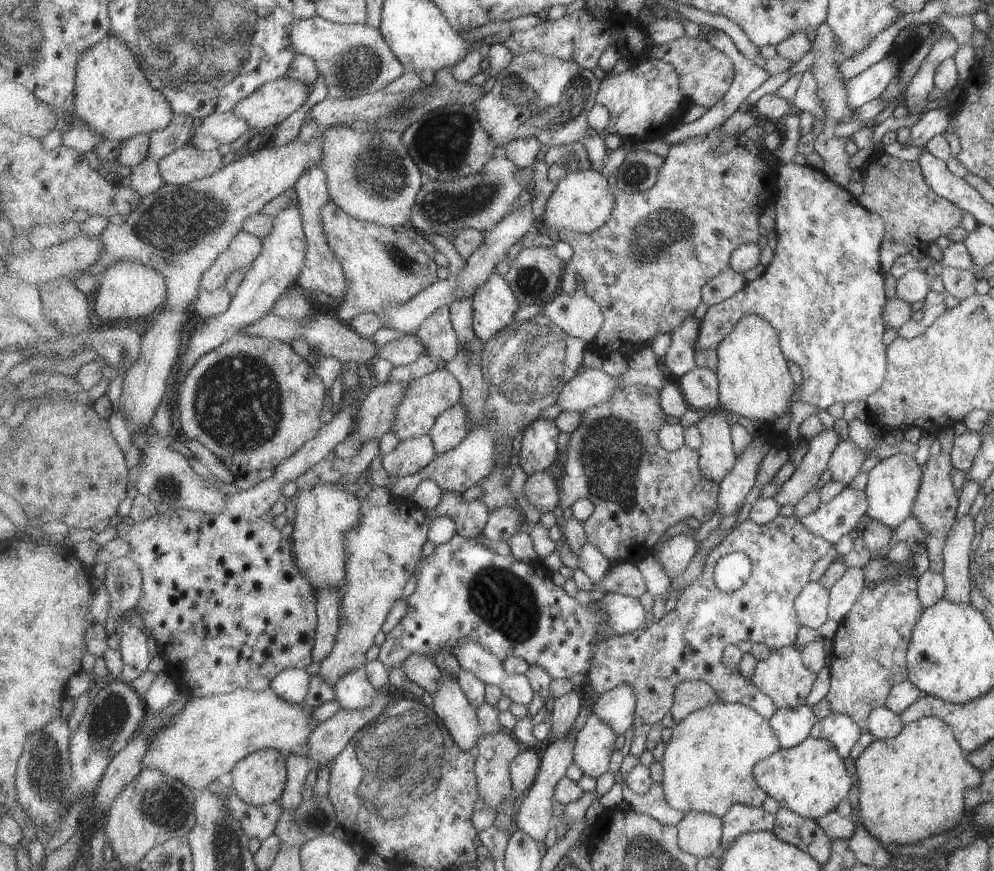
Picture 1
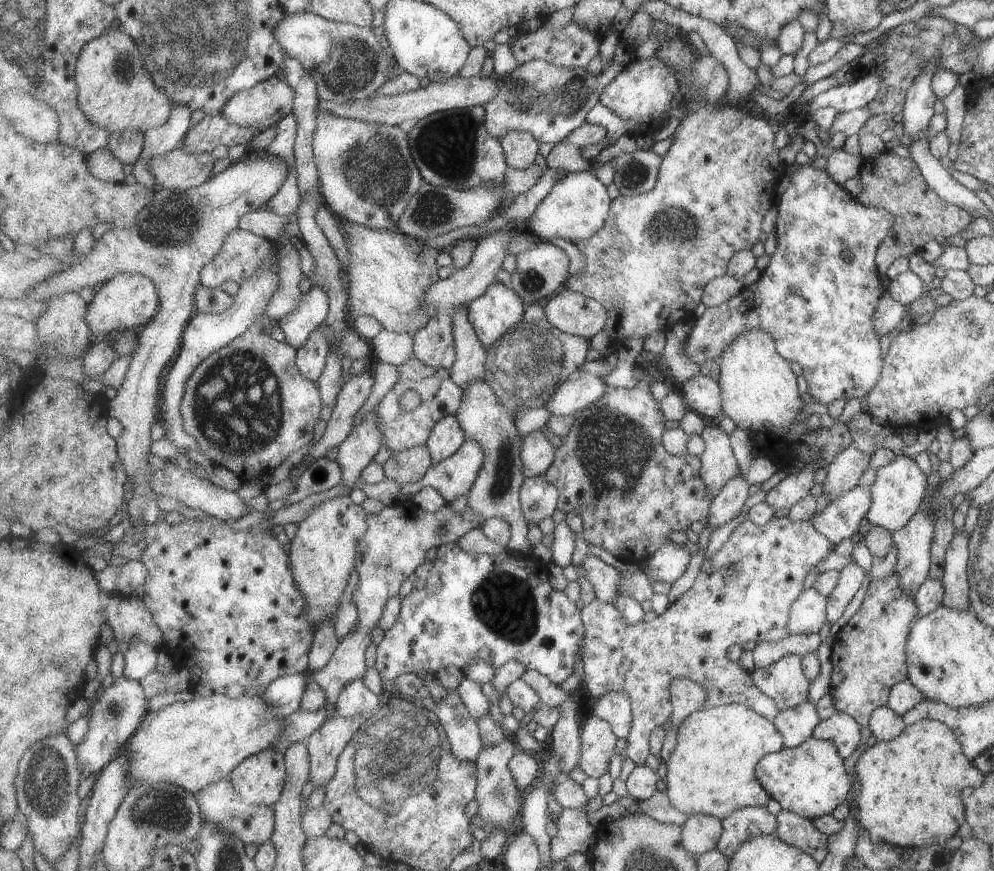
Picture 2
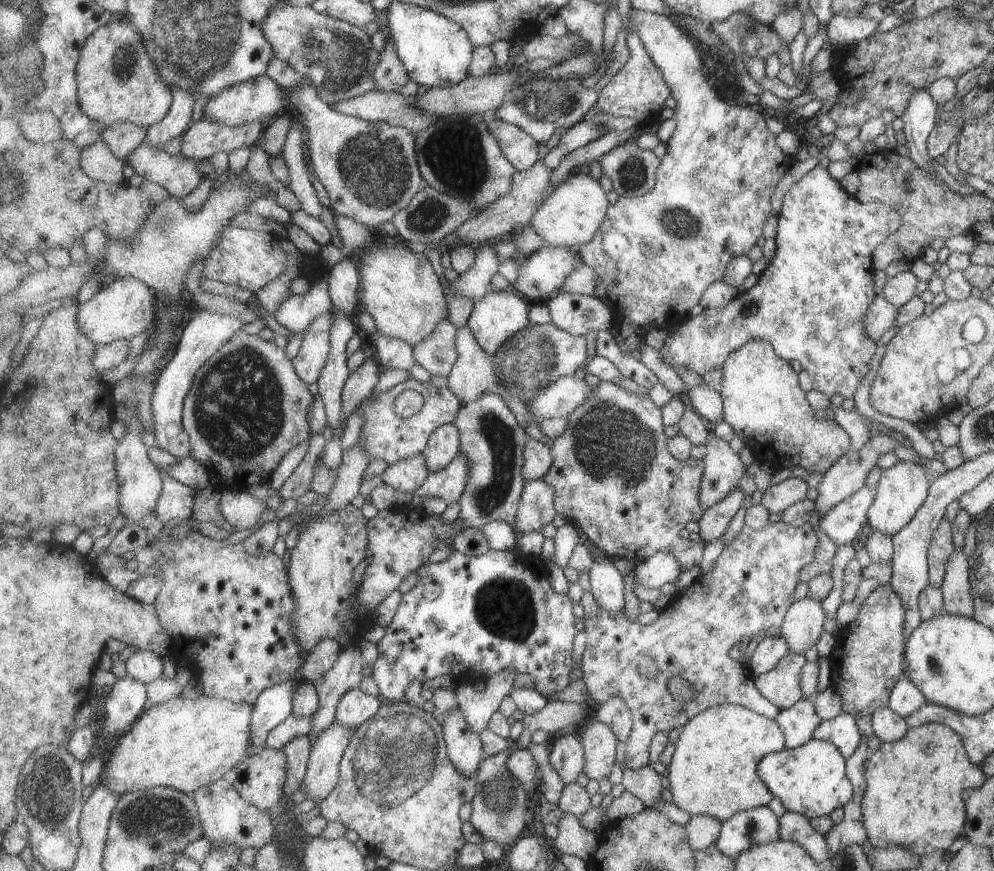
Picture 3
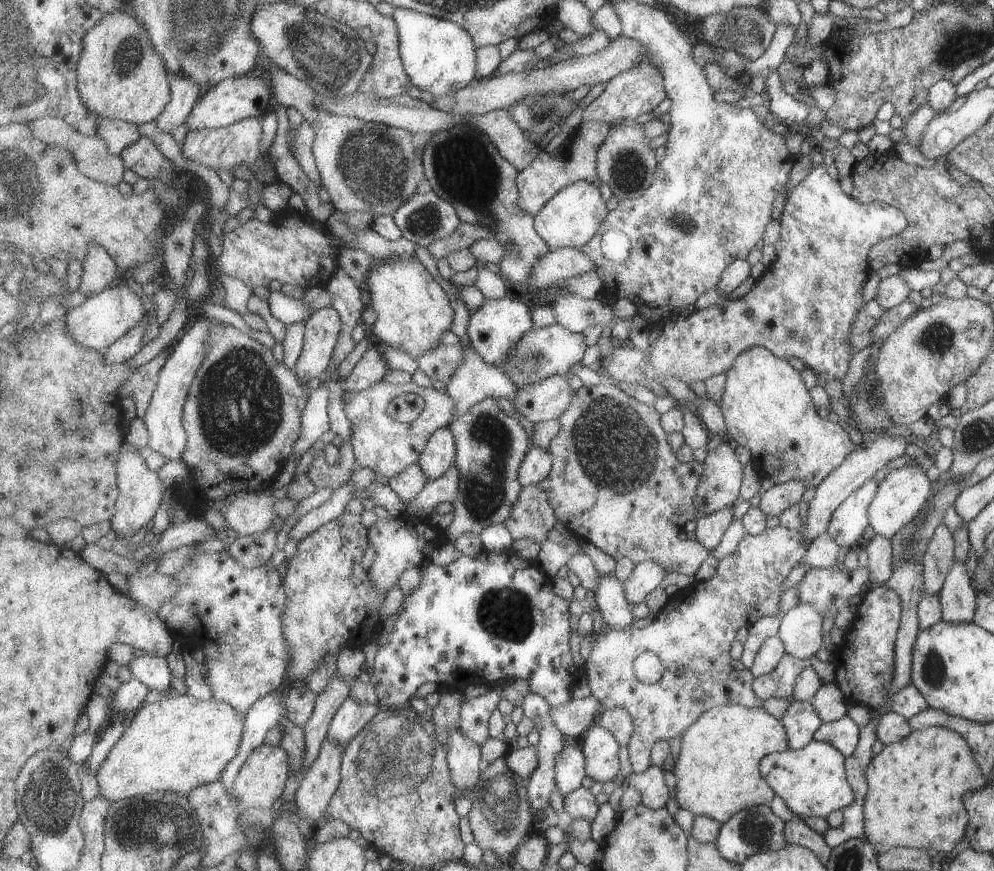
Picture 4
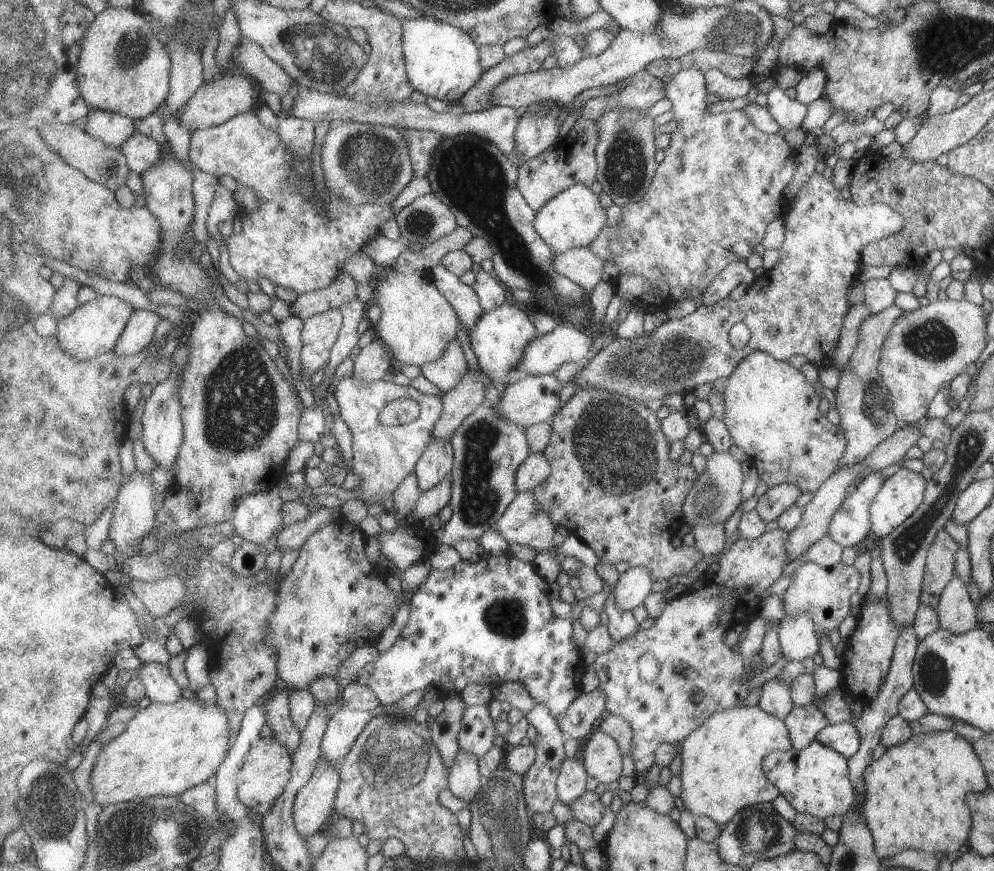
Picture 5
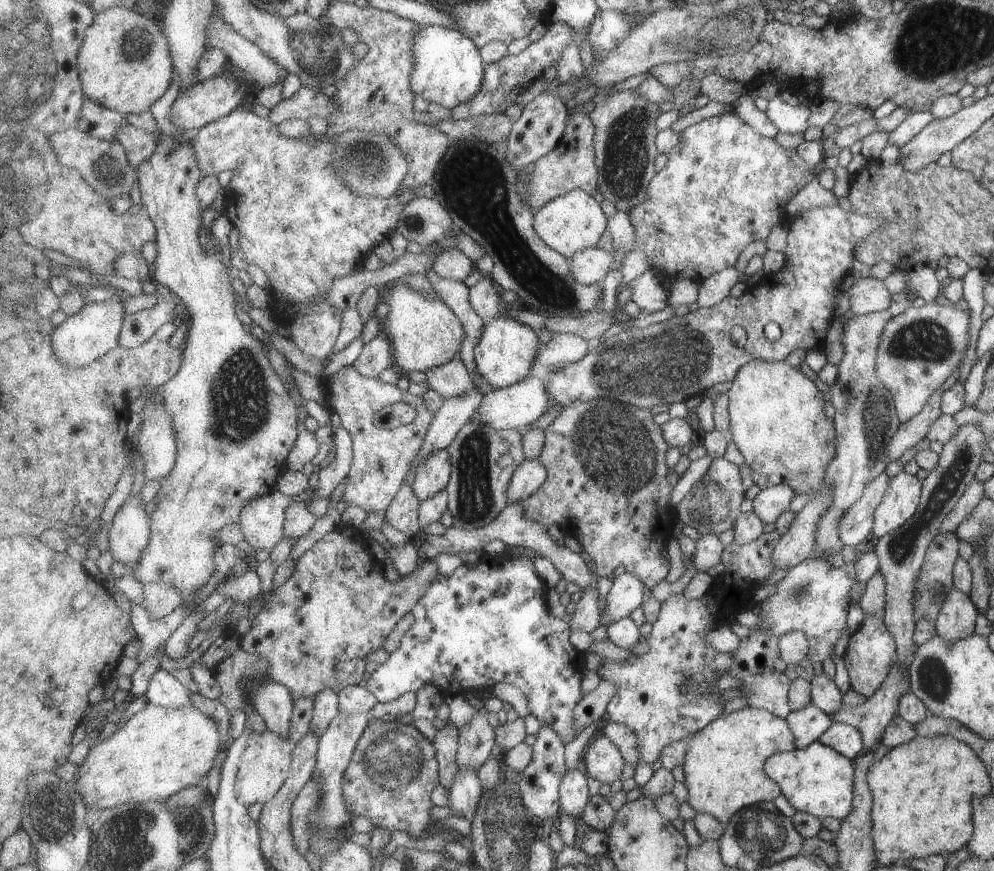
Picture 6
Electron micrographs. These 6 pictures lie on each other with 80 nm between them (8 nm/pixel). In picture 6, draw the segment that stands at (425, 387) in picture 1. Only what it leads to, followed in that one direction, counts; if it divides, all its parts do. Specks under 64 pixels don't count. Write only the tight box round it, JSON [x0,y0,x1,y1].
[323,365,434,514]

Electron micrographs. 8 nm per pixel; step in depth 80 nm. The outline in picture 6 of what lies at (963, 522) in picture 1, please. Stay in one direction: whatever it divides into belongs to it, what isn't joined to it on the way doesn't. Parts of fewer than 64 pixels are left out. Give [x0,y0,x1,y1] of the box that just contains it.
[933,588,978,641]

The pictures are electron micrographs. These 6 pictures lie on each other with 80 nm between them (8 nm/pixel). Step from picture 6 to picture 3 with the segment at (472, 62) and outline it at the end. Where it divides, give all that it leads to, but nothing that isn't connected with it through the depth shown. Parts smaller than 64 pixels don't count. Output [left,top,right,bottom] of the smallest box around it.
[386,1,476,89]

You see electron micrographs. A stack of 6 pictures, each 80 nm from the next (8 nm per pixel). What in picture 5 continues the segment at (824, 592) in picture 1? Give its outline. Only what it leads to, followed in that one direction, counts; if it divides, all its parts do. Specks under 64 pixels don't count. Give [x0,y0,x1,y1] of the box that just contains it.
[777,614,819,662]

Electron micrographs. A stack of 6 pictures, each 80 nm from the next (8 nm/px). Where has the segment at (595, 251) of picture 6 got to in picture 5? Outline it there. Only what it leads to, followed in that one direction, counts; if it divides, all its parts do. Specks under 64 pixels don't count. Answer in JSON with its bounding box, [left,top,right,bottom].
[553,247,605,293]

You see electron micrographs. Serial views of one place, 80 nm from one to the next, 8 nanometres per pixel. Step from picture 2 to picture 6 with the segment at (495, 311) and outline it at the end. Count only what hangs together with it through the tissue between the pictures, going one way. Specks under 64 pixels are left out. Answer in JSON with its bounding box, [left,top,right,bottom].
[475,312,540,389]

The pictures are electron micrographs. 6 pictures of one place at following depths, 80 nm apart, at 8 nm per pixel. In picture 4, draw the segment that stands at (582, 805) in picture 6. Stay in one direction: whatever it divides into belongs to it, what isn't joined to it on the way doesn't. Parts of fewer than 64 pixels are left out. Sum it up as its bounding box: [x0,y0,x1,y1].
[556,740,588,796]

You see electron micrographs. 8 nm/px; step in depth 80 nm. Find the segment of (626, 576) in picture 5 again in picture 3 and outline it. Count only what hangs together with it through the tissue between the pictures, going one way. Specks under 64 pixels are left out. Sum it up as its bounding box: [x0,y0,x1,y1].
[633,552,683,589]

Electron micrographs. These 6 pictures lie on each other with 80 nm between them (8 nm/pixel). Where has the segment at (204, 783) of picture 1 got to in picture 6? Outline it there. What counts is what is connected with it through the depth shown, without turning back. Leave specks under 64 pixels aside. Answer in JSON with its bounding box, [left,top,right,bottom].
[76,702,223,811]

